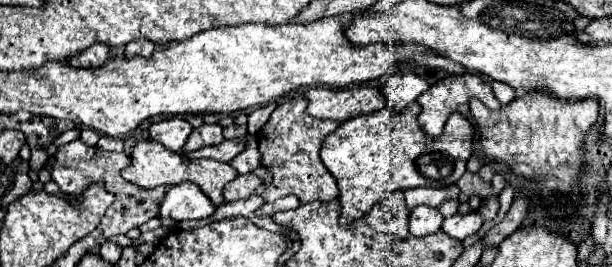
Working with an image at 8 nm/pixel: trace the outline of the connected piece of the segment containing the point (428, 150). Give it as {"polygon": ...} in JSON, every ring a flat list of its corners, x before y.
{"polygon":[[409,104,405,112,389,112,389,107,385,106,379,112,371,112,367,116,351,118,343,122,333,134,329,134,323,142,321,148,321,160,327,166,327,170,333,174,339,186,339,204,341,204,341,224,349,224,351,220,361,218,367,214,375,202,383,200,389,196,393,190,407,190,407,188,417,188,417,186,431,186,431,188,443,188,449,184,455,184,463,174,465,174,465,164,469,156,473,154,473,126,467,118,461,114,451,114,445,130,441,136,433,138,427,136,421,128,417,117,419,116,420,106]]}

